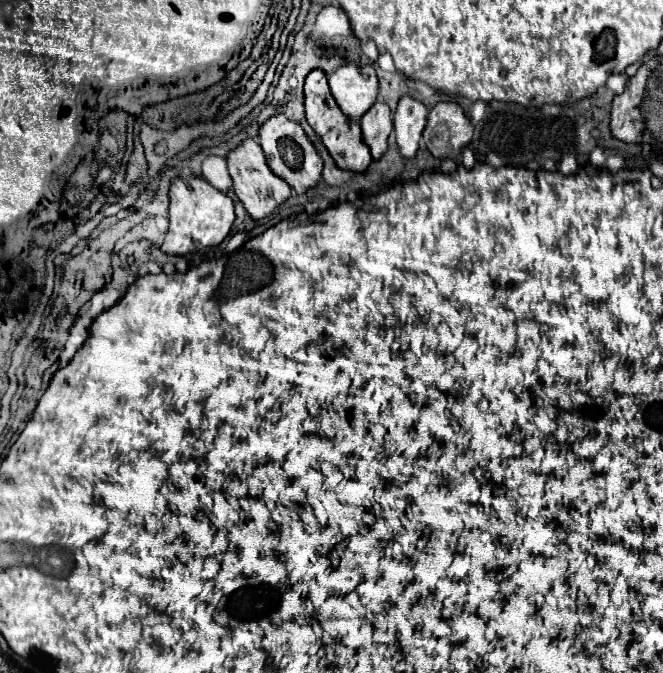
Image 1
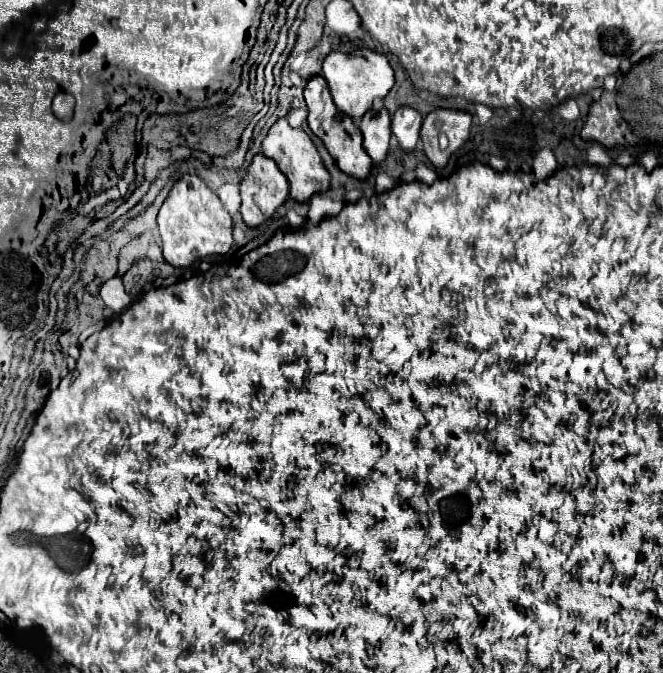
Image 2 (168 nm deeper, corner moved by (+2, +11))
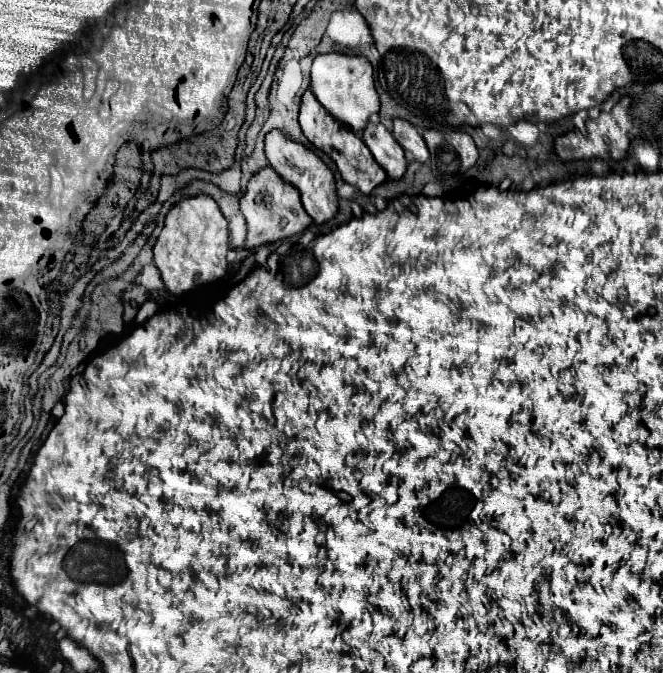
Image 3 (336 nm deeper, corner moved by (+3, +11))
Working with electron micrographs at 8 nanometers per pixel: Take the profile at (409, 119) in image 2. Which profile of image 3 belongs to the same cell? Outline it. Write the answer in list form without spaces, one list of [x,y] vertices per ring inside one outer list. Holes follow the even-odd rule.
[[[395,119],[393,121],[393,137],[399,141],[399,145],[413,153],[413,157],[419,161],[419,163],[425,163],[429,159],[429,151],[427,151],[427,145],[425,145],[425,139],[417,133],[417,129],[403,121],[403,119]]]

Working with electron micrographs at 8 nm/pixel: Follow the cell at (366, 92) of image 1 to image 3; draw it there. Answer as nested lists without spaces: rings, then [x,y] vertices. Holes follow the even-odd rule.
[[[327,53],[317,55],[311,67],[311,87],[317,101],[325,107],[325,111],[337,121],[351,127],[353,133],[361,133],[369,123],[369,117],[379,111],[379,95],[375,91],[373,67],[361,55],[339,55]]]

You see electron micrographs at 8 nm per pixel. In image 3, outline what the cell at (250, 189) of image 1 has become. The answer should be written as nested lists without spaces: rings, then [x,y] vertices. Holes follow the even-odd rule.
[[[265,167],[251,177],[247,191],[241,197],[241,213],[247,219],[247,245],[245,245],[247,249],[255,249],[265,243],[275,243],[285,237],[293,237],[311,225],[311,217],[305,213],[297,189],[285,183],[271,167]],[[261,195],[263,201],[257,203]]]

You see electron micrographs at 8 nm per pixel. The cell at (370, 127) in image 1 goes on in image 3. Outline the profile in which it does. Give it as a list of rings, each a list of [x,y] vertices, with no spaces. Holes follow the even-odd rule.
[[[369,123],[363,131],[363,141],[373,153],[379,167],[391,177],[401,179],[407,169],[403,147],[395,141],[395,137],[381,125],[381,123]]]

